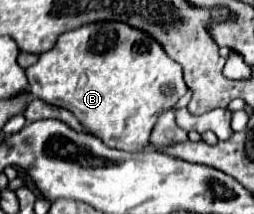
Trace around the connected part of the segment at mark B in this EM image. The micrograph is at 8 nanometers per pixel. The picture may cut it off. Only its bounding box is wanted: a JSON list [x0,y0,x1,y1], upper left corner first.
[26,22,188,152]

